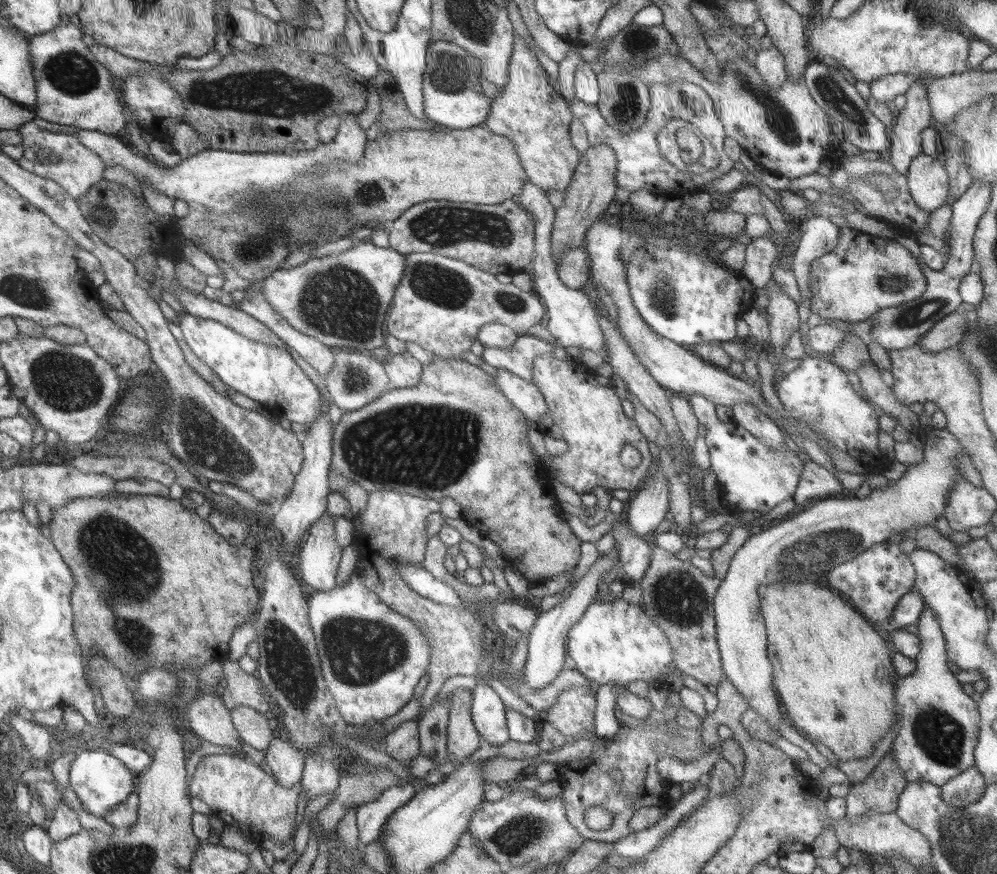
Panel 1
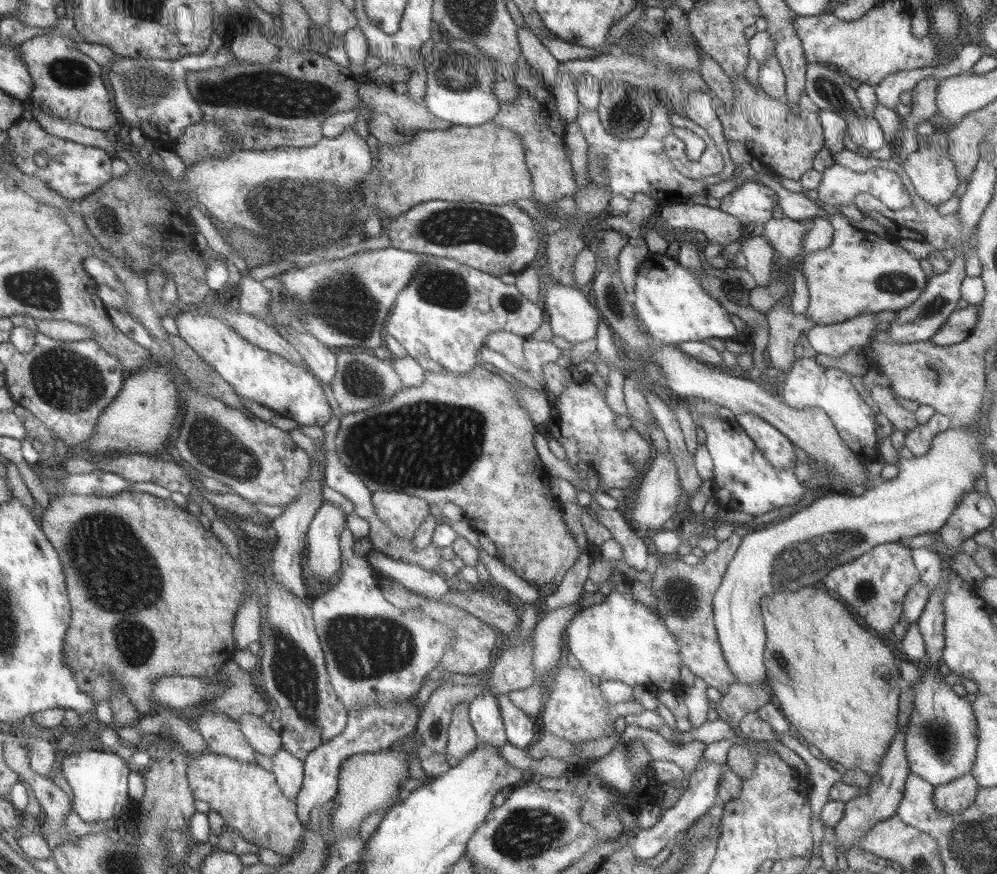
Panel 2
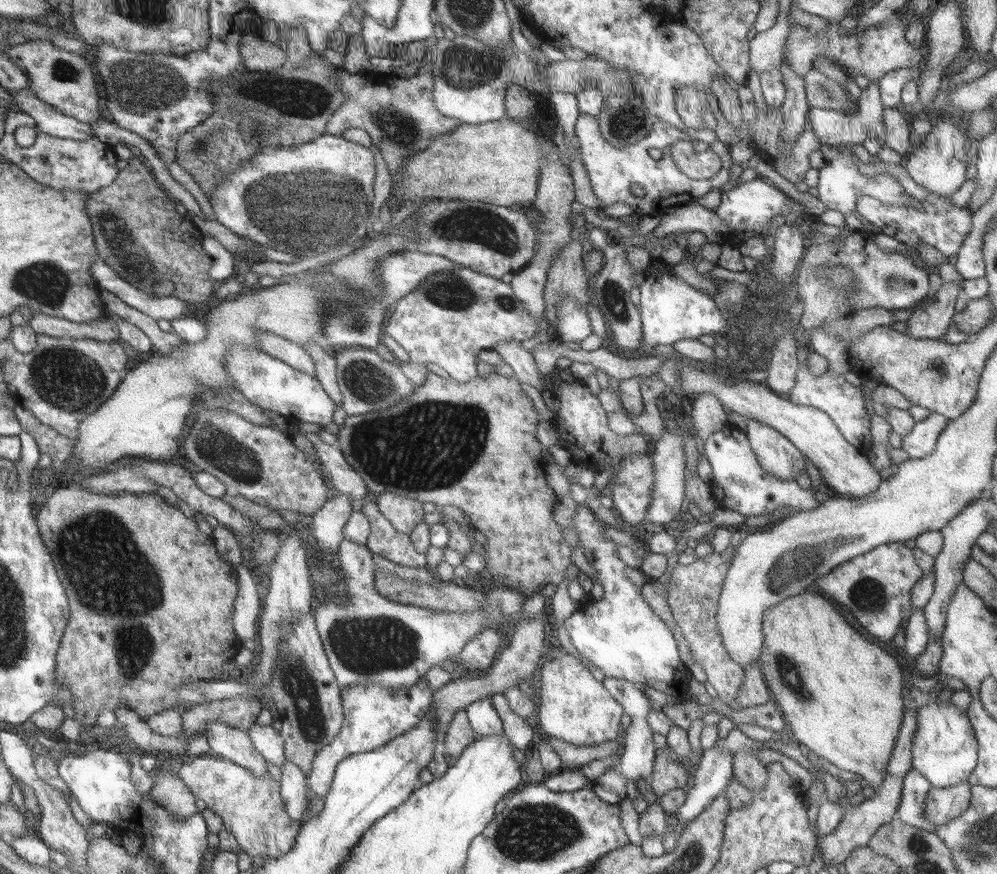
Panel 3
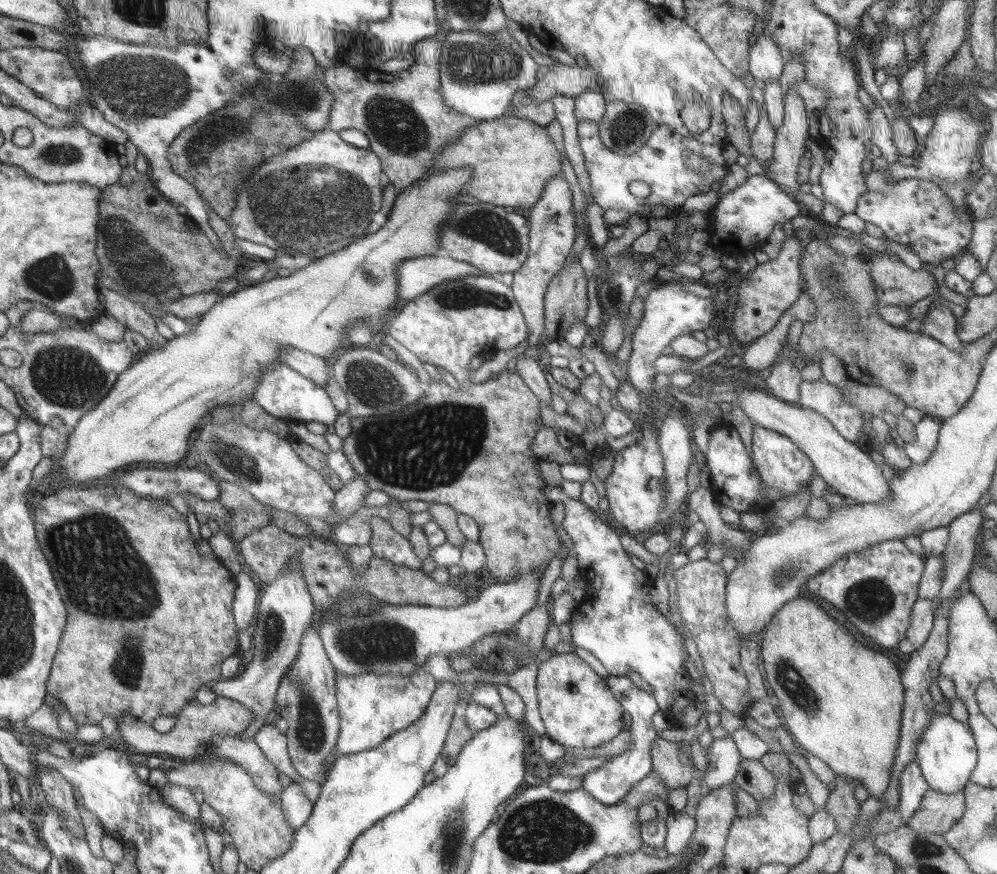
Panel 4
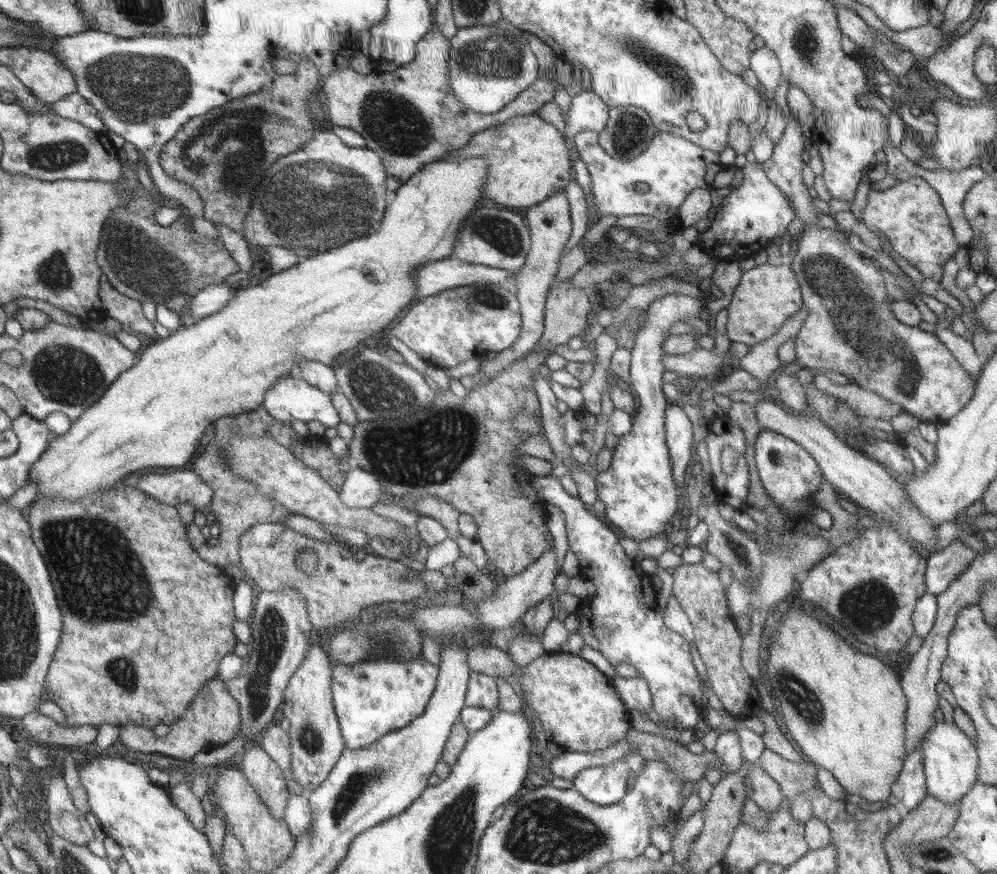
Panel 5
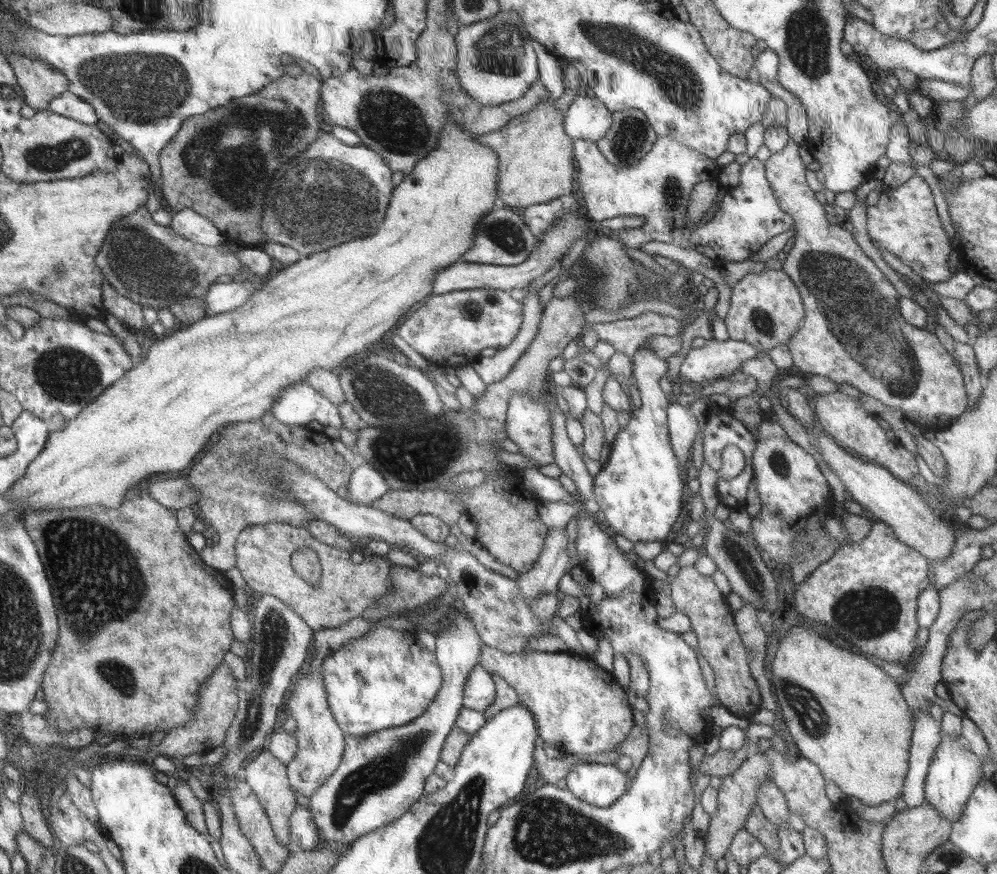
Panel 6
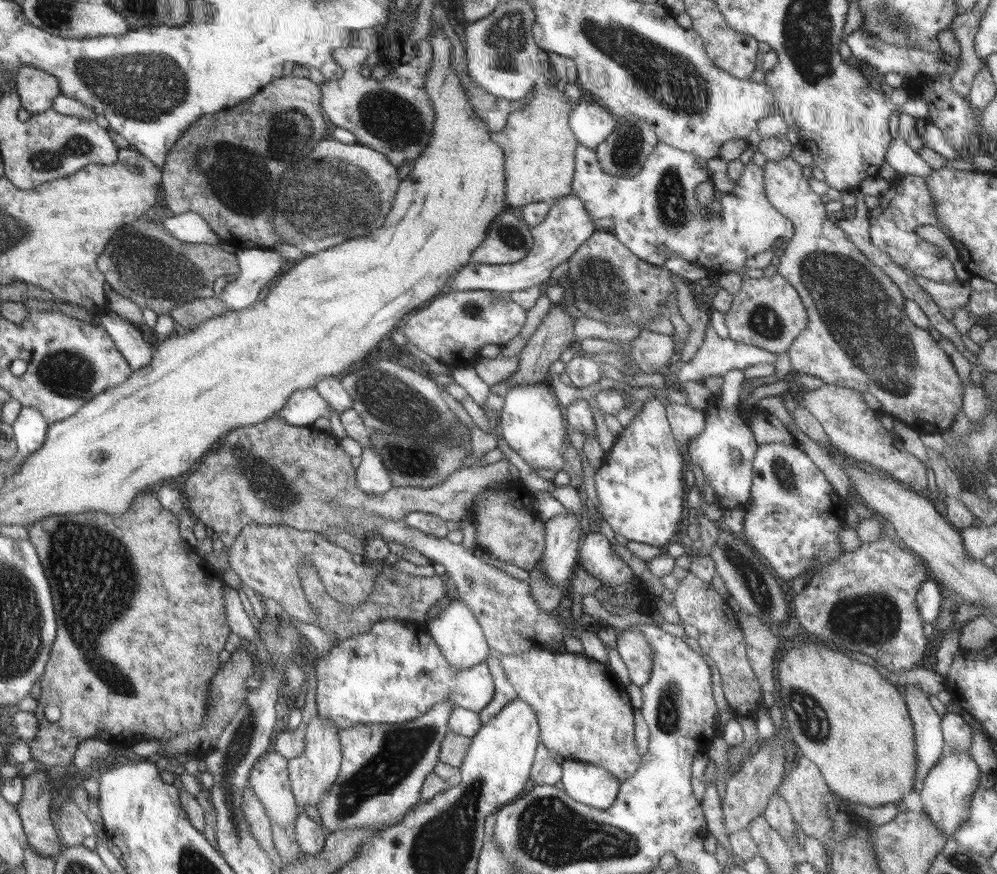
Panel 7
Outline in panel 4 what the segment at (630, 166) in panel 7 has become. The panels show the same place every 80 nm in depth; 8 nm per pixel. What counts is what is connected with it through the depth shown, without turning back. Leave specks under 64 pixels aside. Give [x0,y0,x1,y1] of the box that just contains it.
[599,101,658,155]

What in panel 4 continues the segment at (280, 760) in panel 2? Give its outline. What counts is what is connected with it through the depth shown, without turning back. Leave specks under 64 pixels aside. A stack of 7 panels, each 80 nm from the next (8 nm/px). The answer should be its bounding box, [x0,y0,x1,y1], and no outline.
[280,779,313,830]

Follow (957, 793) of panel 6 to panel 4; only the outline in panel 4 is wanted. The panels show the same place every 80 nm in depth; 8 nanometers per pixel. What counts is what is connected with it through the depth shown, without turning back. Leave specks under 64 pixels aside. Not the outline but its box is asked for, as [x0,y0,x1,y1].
[916,711,977,794]

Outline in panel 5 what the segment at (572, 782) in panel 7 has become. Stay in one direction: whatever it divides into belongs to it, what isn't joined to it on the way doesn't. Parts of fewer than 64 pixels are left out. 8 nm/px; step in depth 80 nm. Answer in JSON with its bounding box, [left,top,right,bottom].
[573,752,646,806]

